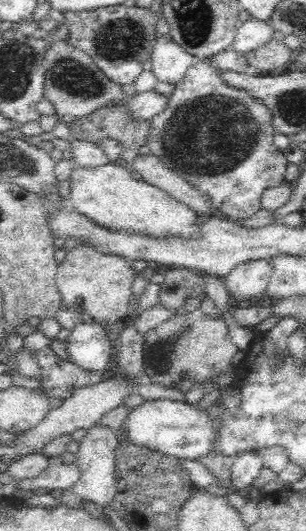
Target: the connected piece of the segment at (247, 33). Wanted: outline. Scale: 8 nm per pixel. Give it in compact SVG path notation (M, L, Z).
M249 16L243 24L237 25L231 45L238 53L244 55L271 40L274 36L273 33L268 22Z

